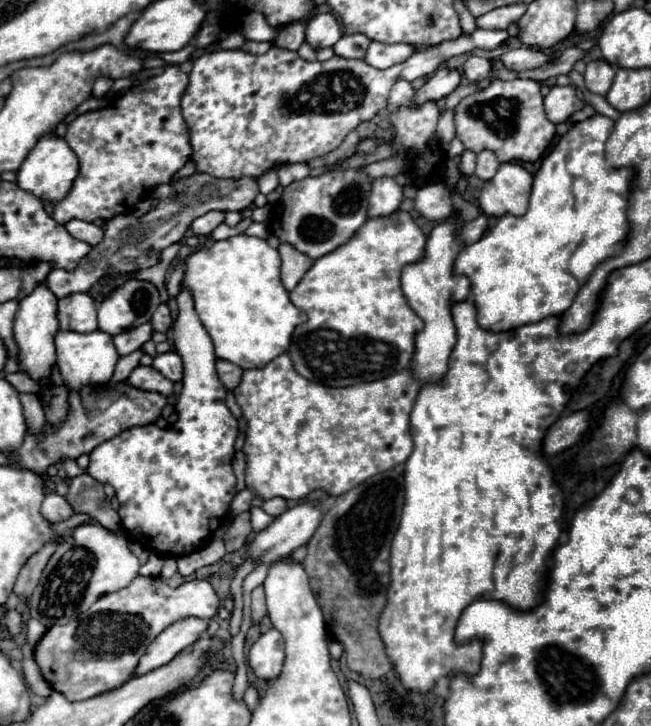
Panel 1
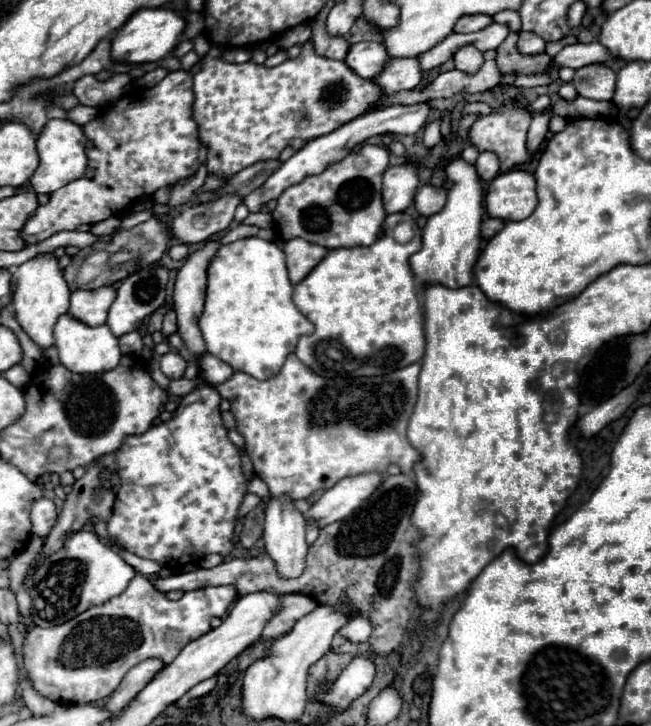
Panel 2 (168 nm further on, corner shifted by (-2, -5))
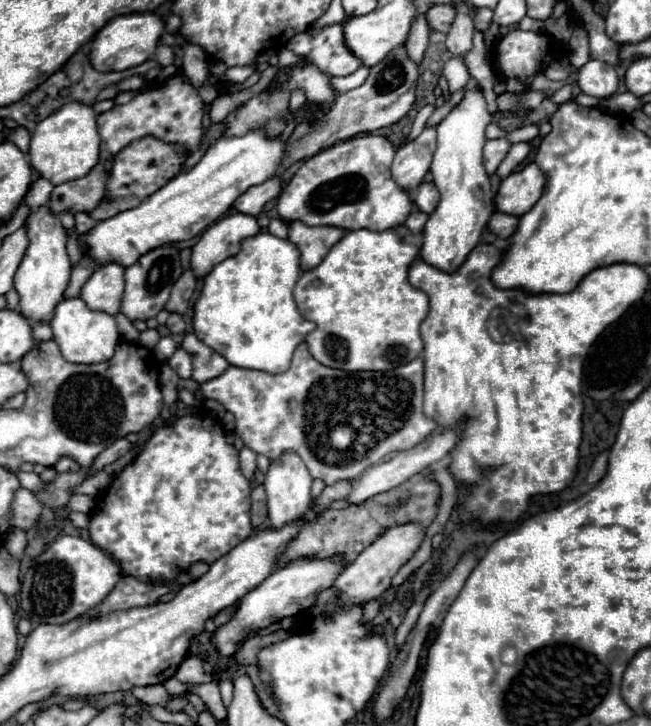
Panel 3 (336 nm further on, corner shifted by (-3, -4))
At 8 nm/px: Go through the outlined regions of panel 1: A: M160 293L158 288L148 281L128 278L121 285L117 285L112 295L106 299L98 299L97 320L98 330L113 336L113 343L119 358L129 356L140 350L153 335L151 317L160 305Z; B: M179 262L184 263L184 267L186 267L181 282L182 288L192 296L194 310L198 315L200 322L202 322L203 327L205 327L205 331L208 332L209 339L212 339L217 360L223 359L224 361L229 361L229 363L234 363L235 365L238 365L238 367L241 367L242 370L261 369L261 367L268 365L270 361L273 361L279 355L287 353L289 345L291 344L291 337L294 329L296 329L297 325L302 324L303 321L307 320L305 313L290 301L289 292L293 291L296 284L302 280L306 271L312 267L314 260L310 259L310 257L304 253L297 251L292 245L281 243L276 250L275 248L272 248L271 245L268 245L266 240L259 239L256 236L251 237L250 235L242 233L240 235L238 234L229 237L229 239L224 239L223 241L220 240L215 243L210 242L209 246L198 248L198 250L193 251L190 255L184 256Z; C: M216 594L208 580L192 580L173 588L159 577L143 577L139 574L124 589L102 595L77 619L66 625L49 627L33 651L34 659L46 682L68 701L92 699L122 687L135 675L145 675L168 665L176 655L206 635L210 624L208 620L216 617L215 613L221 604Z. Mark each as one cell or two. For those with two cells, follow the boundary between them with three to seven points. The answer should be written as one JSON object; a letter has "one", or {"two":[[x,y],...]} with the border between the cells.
{"A":{"two":[[149,322],[143,322],[138,326],[124,329],[113,336]]},"B":{"two":[[277,250],[280,258],[280,282],[288,292]]},"C":{"two":[[207,620],[198,616],[188,615],[172,622],[145,649],[135,667],[135,674]]}}

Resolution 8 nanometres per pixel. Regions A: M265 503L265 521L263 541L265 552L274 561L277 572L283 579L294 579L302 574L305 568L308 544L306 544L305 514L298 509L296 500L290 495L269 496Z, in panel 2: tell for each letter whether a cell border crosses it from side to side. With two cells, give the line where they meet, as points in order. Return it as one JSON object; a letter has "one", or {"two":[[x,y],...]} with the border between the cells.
{"A":"one"}

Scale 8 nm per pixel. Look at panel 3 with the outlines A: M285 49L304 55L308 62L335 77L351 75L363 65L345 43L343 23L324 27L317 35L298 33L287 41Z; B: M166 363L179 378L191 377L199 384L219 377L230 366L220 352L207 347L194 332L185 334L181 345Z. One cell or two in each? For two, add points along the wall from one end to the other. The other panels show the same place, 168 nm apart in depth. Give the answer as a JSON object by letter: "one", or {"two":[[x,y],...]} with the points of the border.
{"A":"one","B":{"two":[[179,346],[191,357],[192,377]]}}

